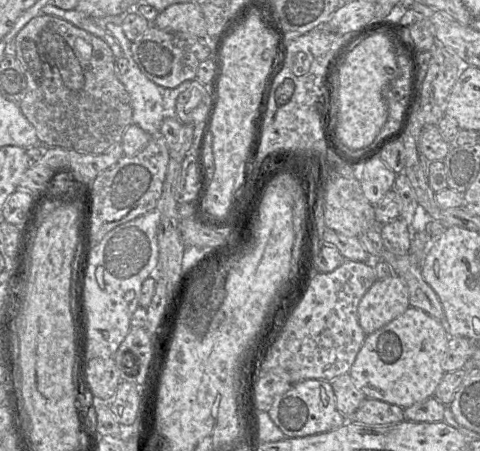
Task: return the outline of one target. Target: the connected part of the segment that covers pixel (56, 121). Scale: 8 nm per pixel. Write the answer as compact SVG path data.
M43 14L19 31L15 44L15 56L26 76L26 95L18 105L35 128L40 143L93 155L103 154L116 143L122 143L126 129L132 124L132 101L116 77L115 56L104 40L64 19Z

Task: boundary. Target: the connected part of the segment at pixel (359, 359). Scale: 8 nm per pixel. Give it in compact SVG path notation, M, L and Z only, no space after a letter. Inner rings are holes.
M409 307L402 315L365 337L349 375L366 398L408 408L434 396L445 375L442 362L449 338L445 323L421 309Z

